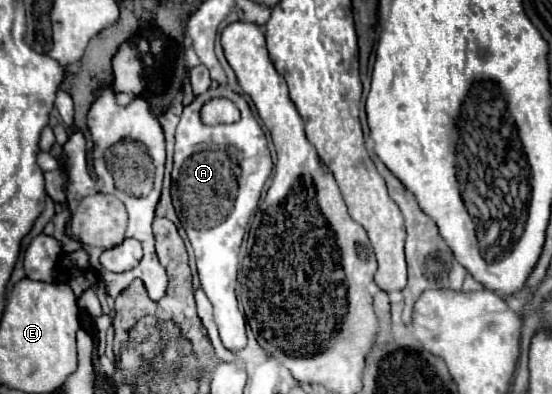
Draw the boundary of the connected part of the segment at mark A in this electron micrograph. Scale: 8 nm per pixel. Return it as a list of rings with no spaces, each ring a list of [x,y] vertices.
[[[220,87],[220,95],[234,101],[234,105],[240,109],[240,121],[230,125],[204,125],[200,121],[200,107],[208,101],[208,97],[212,97],[212,91],[194,97],[194,101],[184,107],[176,129],[172,201],[194,247],[200,283],[214,305],[214,321],[218,325],[220,339],[226,349],[238,351],[246,345],[246,319],[240,313],[234,295],[238,251],[250,215],[258,205],[262,187],[270,177],[272,159],[266,145],[266,135],[252,115],[248,101],[232,89]]]

